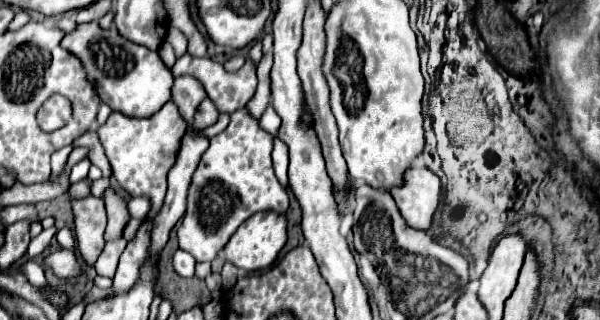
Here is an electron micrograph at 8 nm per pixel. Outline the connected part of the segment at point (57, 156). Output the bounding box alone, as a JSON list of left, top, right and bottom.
[51,145,75,175]

